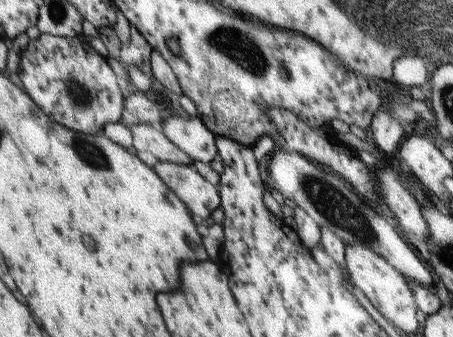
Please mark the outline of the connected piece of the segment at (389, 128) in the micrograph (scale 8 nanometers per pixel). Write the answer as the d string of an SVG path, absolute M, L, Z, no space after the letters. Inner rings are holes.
M379 111L375 115L371 128L371 142L384 155L392 155L396 149L401 147L404 140L404 129L388 111Z

